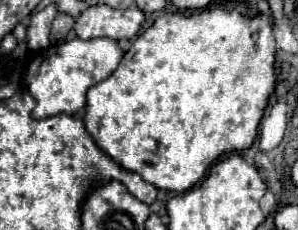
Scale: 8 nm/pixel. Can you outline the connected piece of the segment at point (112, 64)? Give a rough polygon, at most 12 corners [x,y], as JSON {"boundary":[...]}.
{"boundary":[[107,37],[51,45],[29,63],[33,117],[73,115],[125,51]]}

